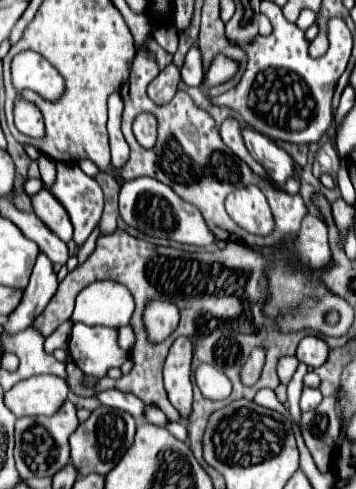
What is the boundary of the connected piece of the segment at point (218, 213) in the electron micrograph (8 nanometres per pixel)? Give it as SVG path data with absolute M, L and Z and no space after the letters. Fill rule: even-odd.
M140 49L132 63L126 91L122 93L124 95L122 133L130 145L130 159L126 161L126 165L122 169L110 169L110 175L118 177L122 181L130 181L136 177L152 177L152 179L158 179L160 183L172 187L184 201L188 201L200 209L208 229L220 241L238 241L238 243L246 243L246 245L274 245L274 241L278 241L282 235L296 233L300 227L300 221L308 213L308 207L306 207L302 195L298 195L298 193L290 195L290 193L274 187L268 179L254 175L254 171L250 171L250 167L242 159L238 159L230 151L230 147L226 147L226 143L222 143L220 131L218 131L214 119L210 117L210 113L196 107L194 101L188 97L188 93L178 91L174 95L174 99L166 105L156 105L154 101L150 101L150 97L146 95L146 87L156 77L156 73L158 73L158 67L156 67L154 53L146 53ZM142 111L154 113L158 117L158 141L152 149L144 149L132 133L132 121ZM250 183L260 187L260 191L266 195L268 201L280 201L280 217L276 217L276 229L268 237L256 237L256 235L244 231L242 227L232 223L232 219L224 211L226 195L234 189L238 189L232 185L250 185Z

